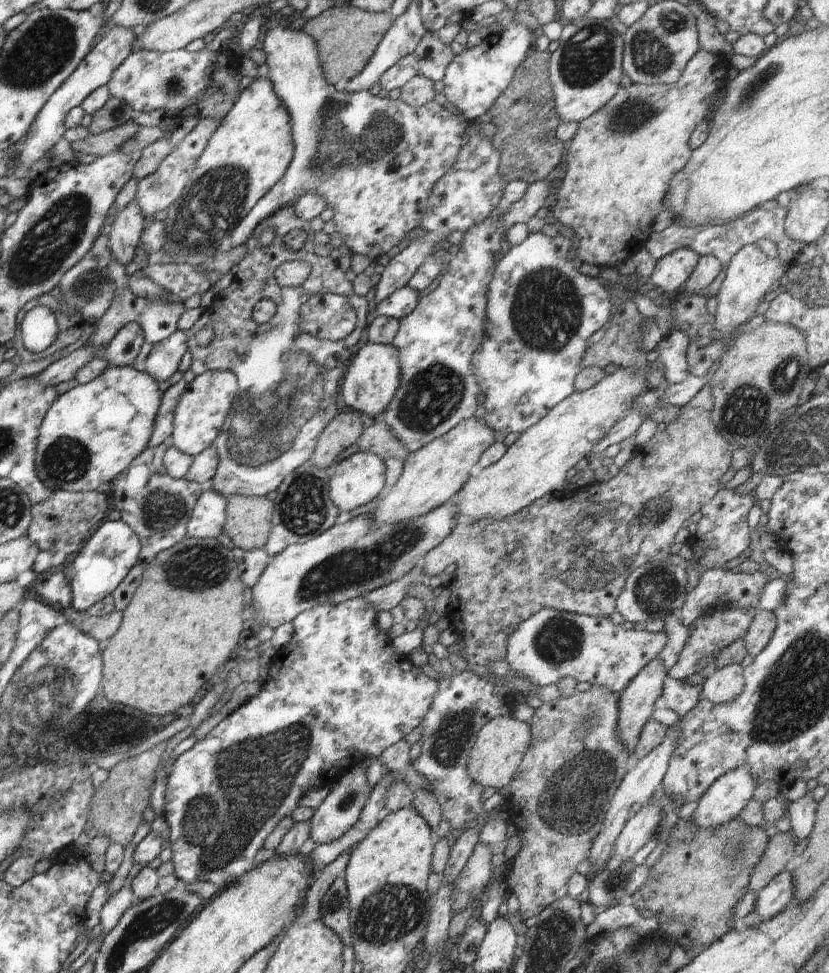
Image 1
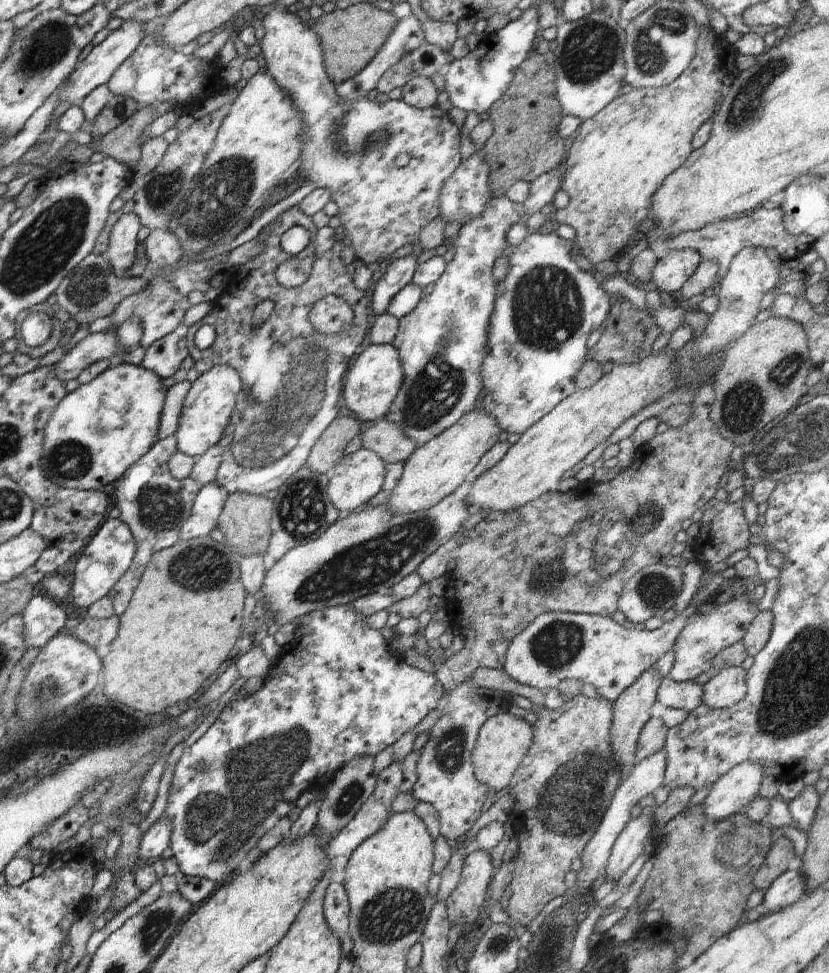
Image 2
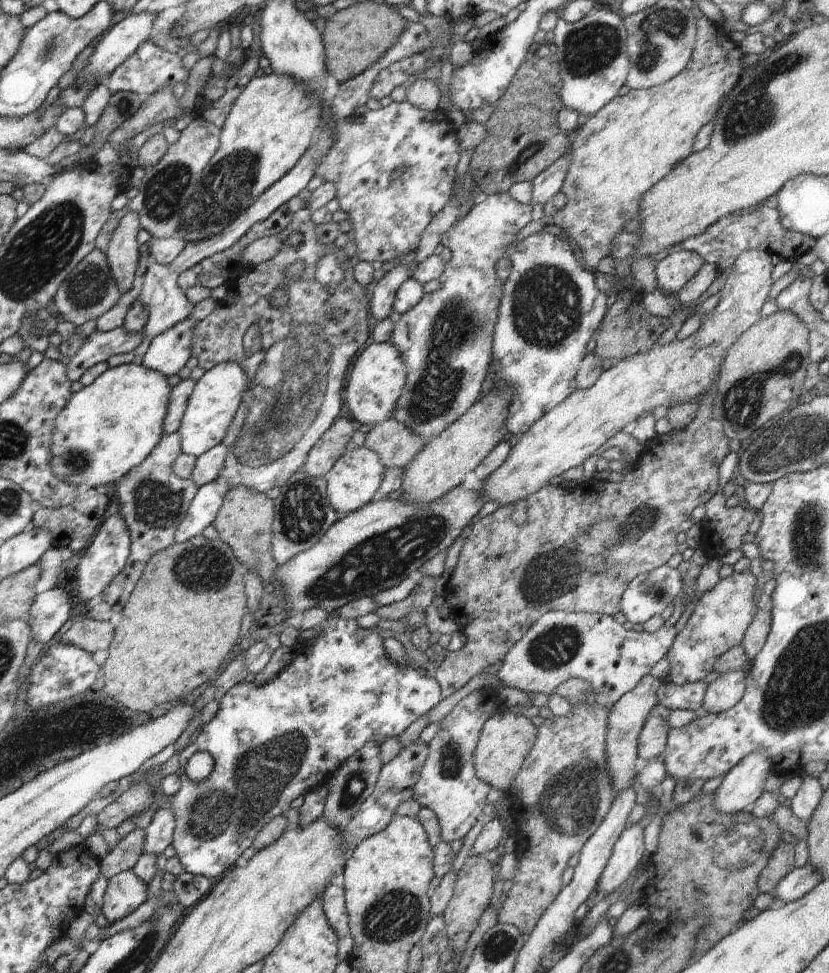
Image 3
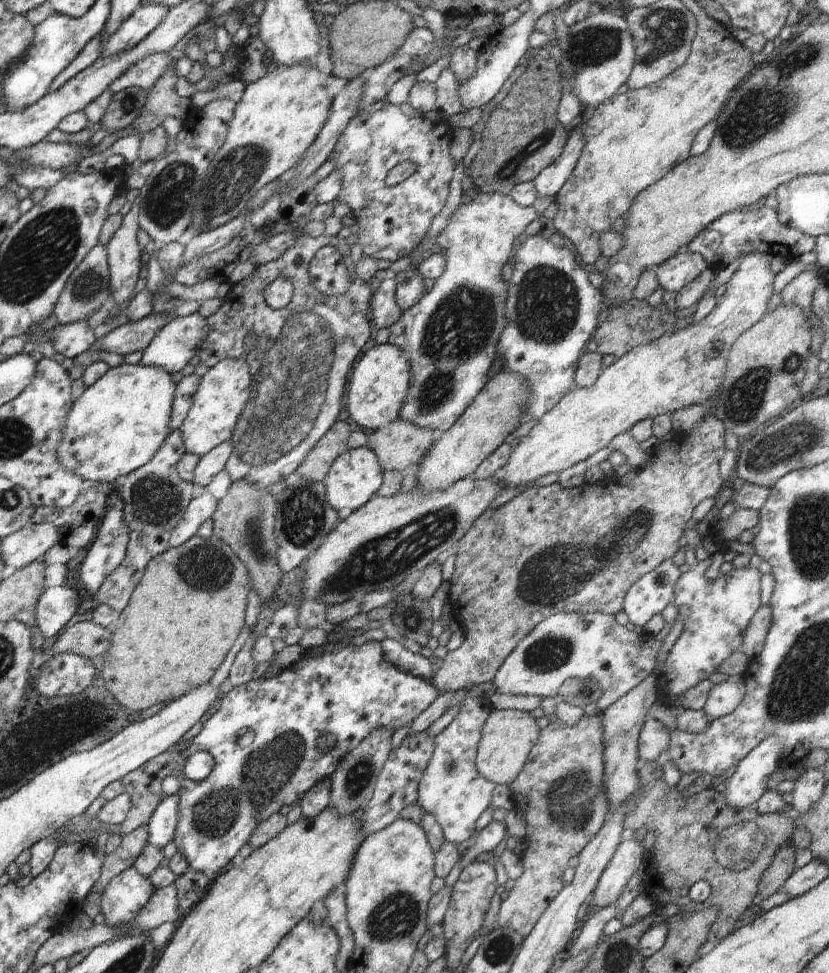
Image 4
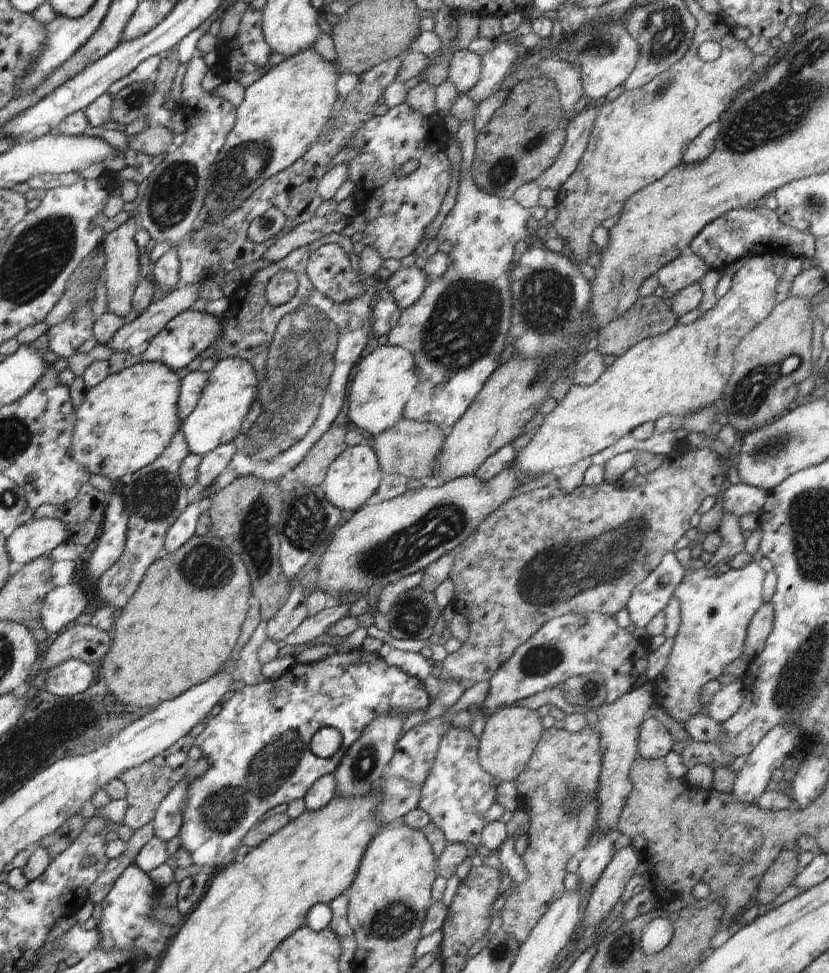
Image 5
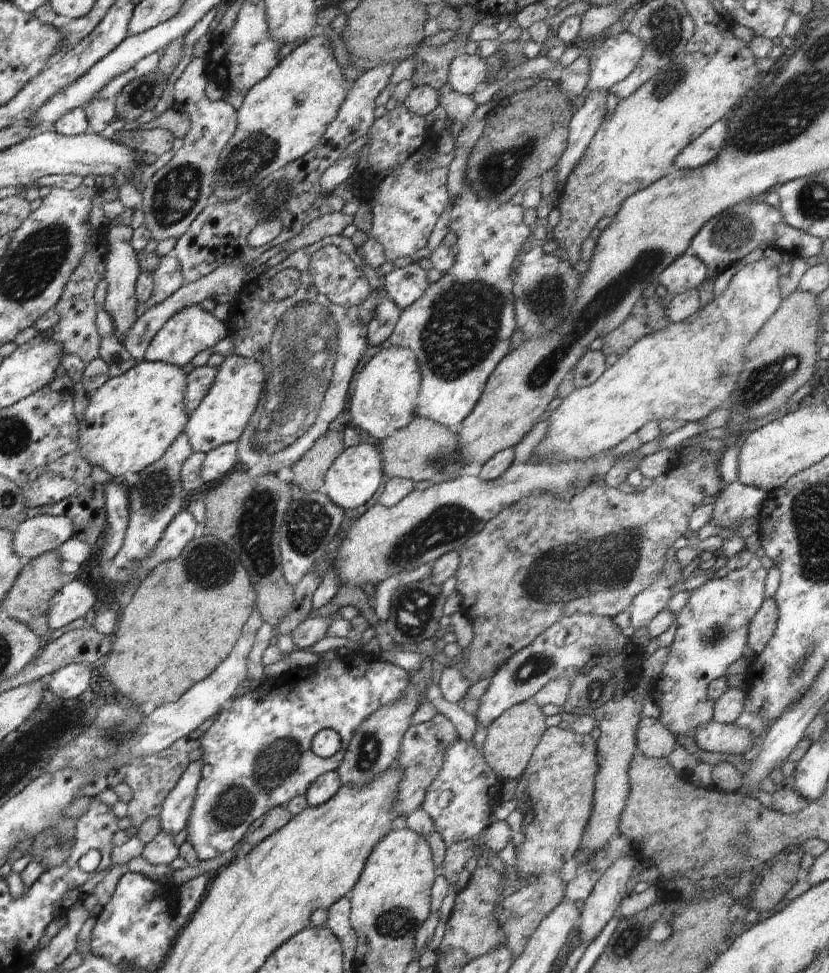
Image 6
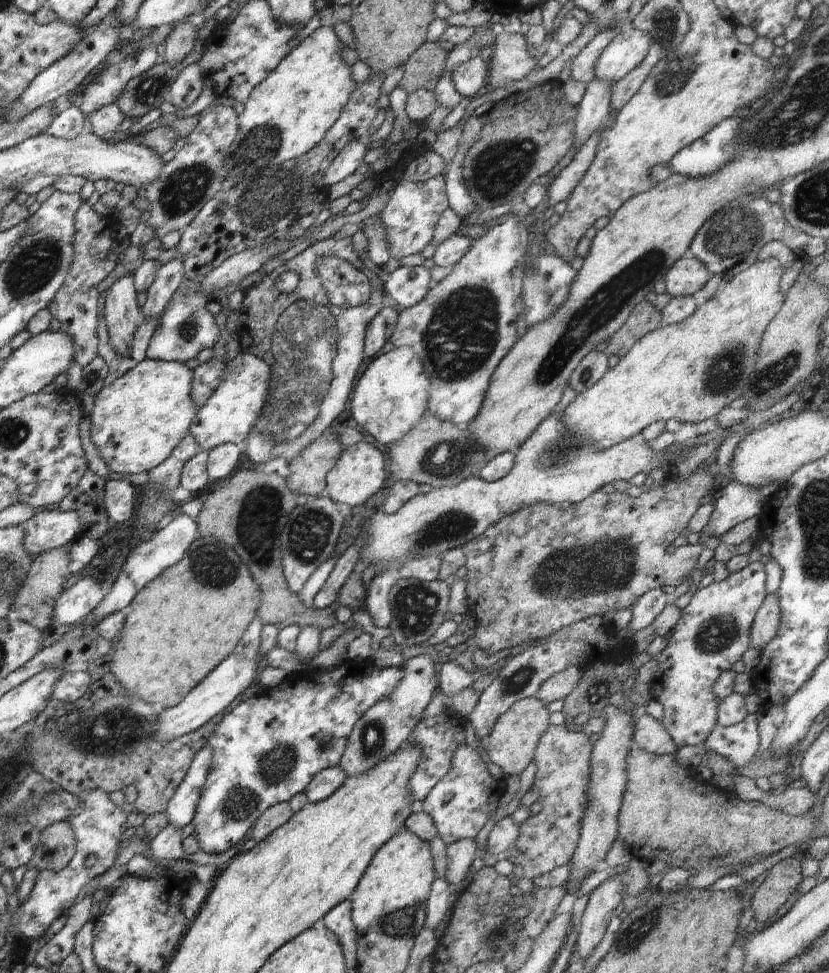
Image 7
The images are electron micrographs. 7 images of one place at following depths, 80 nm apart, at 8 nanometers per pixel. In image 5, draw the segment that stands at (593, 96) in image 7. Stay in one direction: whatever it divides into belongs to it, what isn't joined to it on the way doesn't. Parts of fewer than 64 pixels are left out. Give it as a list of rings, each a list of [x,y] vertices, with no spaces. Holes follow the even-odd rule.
[[[599,102],[592,103],[570,119],[566,140],[557,160],[539,177],[541,190],[560,190],[572,176],[588,145],[598,108]]]

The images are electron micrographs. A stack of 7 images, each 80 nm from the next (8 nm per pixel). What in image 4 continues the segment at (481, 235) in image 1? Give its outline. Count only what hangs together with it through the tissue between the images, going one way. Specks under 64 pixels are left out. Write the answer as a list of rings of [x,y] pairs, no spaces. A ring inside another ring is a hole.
[[[479,192],[474,198],[463,194],[460,205],[436,238],[436,243],[446,248],[444,273],[418,304],[402,312],[400,319],[389,328],[389,344],[408,354],[413,375],[399,419],[432,431],[447,432],[489,382],[498,352],[498,338],[505,328],[507,282],[502,280],[502,269],[512,261],[527,225],[538,219],[538,215],[534,207],[519,206],[511,197],[501,193]]]

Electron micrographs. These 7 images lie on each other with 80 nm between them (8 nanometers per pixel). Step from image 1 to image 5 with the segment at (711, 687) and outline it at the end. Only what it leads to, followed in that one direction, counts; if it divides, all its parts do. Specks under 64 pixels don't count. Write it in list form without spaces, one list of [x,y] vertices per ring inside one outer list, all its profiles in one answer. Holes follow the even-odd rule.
[[[737,679],[732,684],[722,685],[707,705],[707,714],[718,723],[725,722],[738,712],[738,708],[744,701],[744,694],[742,679]]]

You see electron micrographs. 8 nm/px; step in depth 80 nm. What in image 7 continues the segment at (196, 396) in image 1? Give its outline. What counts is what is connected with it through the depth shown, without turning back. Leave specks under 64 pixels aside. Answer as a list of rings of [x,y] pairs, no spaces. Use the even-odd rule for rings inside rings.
[[[240,353],[232,360],[225,361],[226,370],[218,388],[210,394],[208,402],[199,407],[189,428],[189,434],[196,439],[202,451],[208,452],[226,443],[244,448],[256,420],[260,418],[264,403],[267,402],[271,369],[266,361],[248,353]]]

